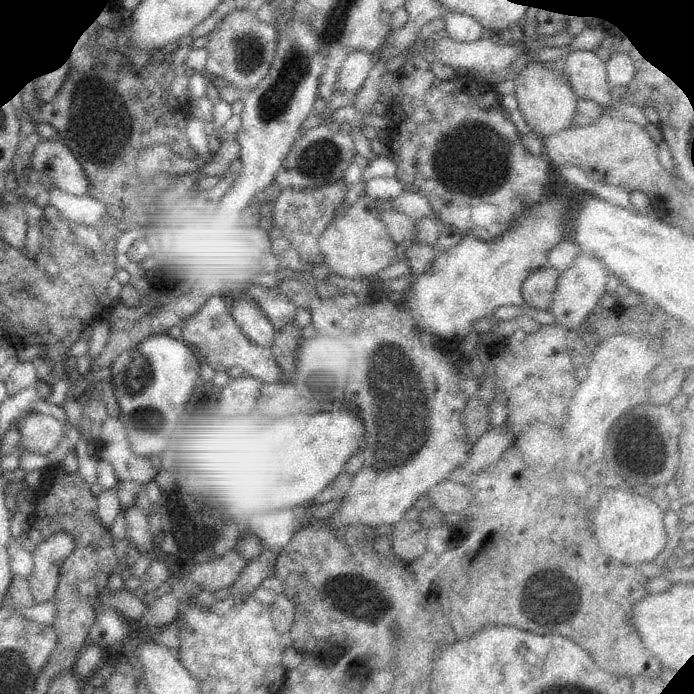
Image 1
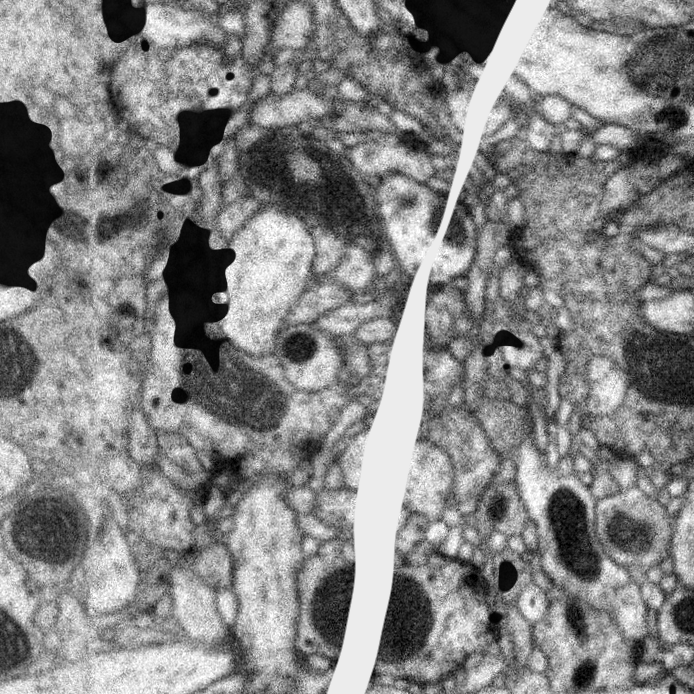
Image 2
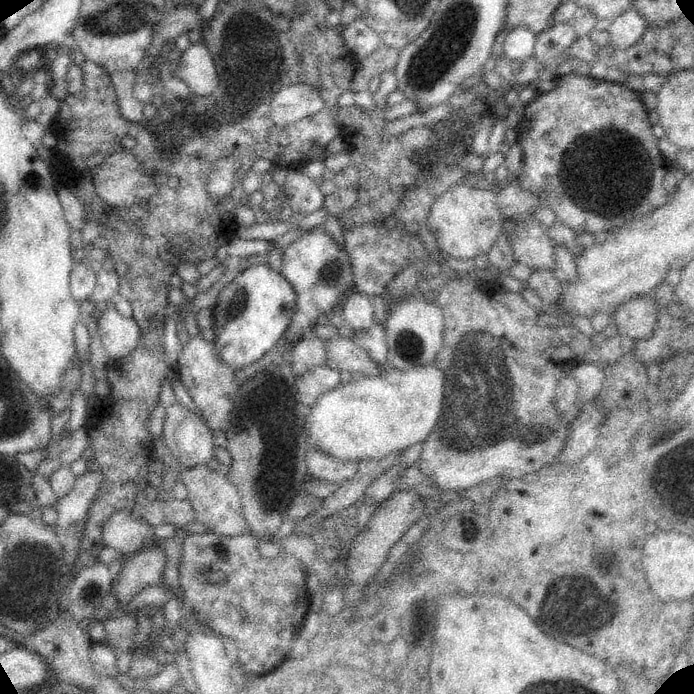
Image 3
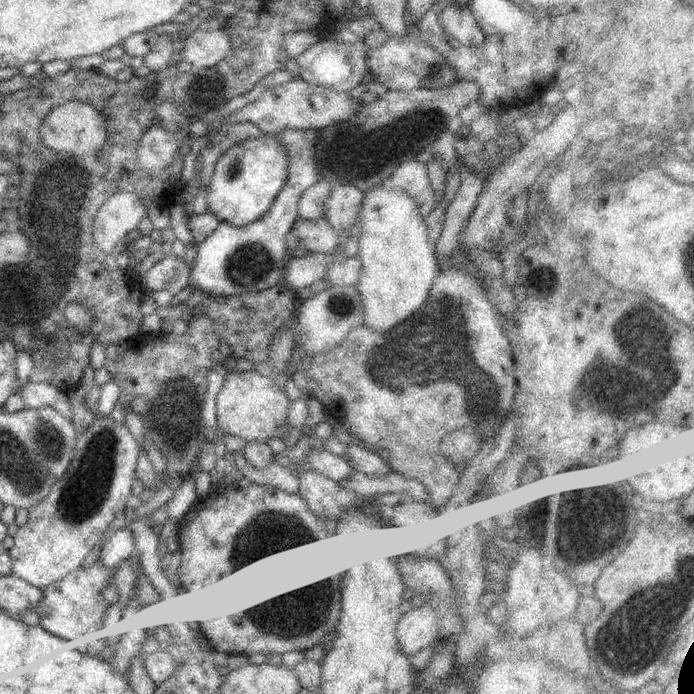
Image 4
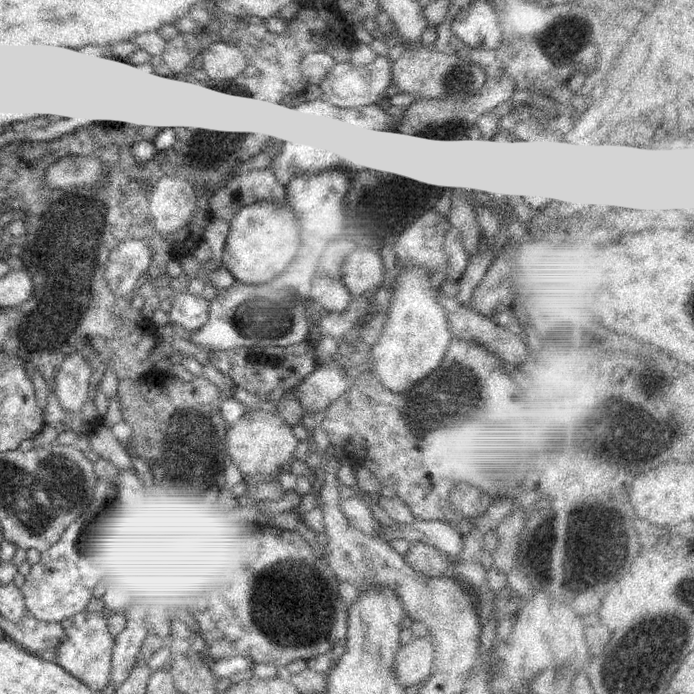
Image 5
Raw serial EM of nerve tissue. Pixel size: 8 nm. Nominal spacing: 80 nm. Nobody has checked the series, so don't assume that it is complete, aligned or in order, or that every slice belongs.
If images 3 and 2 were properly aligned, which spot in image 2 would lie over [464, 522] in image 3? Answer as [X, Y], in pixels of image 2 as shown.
[128, 310]

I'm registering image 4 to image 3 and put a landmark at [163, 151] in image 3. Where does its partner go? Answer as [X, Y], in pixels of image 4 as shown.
[64, 177]

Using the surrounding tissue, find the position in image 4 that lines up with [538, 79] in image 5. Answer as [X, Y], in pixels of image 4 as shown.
[519, 79]

